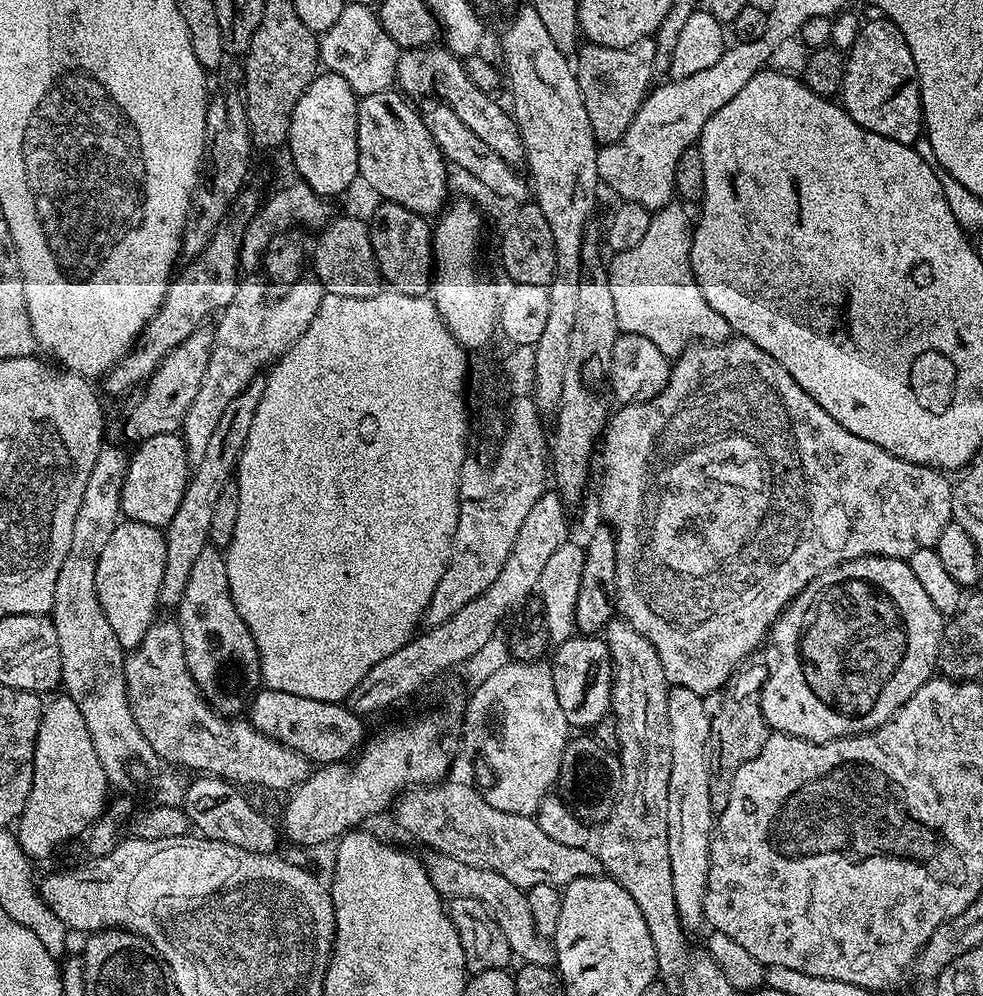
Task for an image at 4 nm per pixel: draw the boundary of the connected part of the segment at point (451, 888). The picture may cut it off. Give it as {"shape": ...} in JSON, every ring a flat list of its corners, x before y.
{"shape":[[429,851,427,855,423,857,424,868,428,872,430,882,434,882,441,896,461,896,482,902,490,910,498,926,502,926,502,934,506,934,506,942,510,942,513,957,526,964,537,964,547,968,555,965,556,950,553,941,536,931,534,914,530,914,530,902,525,889,514,886,514,882,502,878,502,874,478,866,468,866,466,862,458,862,458,858,450,858,441,852]]}

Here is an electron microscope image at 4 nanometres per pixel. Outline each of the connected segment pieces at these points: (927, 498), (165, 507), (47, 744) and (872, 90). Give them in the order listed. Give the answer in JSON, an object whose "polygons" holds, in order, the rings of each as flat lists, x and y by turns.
{"polygons":[[[733,335,731,338,717,344,705,344,703,342,690,344,679,356,671,361,671,365,672,373,666,382,666,386,657,396,650,398,650,402,626,404,617,407,611,413,608,427,604,429,602,437,602,452,604,448,604,485,600,488,600,512,604,515,603,523,611,528,616,536,615,611,630,626,634,626,634,630,638,630,638,634,642,634,642,638,646,638,656,647,658,658,662,662,662,670,666,674,669,685,685,688,686,690,694,690,694,694,705,697,709,692,718,692,723,689,732,673,751,657,748,655,763,640,765,643,772,623,783,613,780,611,787,604,791,605,796,597,803,592,805,586,814,578,821,576,826,570,830,570,847,560,862,558,863,556,889,556,895,560,907,560,910,554,914,554,914,550,935,548,938,542,938,534,942,534,942,530,946,530,946,526,953,523,952,484,950,480,944,477,947,475,943,471,930,468,926,464,915,464,914,462,906,462,902,458,894,458,894,454,882,450,882,446,874,446,874,442,866,442,866,438,858,438,858,434,850,434,850,430,838,426,838,422,834,422,834,418,830,418,830,414,826,414,826,410,822,410,822,406,818,406,818,402,814,402,814,398,810,398,810,394,806,394,806,390,802,390,802,386,798,386,798,382,794,382,794,378,790,378,790,374,786,374,786,370,781,364,774,362,774,358,770,358,770,354,766,354,766,350,758,350,758,346,754,346,754,342,750,342,746,338]],[[154,434,154,438,146,438,135,445,136,453,131,453,128,469,125,472,125,484,122,486,121,513,134,522,146,522,146,526,167,529,168,523,178,514,178,506,182,506,182,494,190,479,190,465,183,435]],[[53,695,44,705,34,746,34,778,25,808,14,828,17,842,29,861,44,860,54,855,56,848,80,835,83,837,105,815,110,800,108,792,106,771,95,754,82,711,69,696]],[[887,18,868,20,859,25,856,40,846,52,844,85,840,88,842,107,866,130,882,134,894,142,915,145,922,136,924,111,914,54,902,38,902,30]]]}

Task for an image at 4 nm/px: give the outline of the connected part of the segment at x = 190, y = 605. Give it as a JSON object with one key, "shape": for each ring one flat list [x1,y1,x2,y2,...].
{"shape":[[209,546,198,554,186,590,178,605,178,623,186,650,186,662,200,693,225,718,236,718,245,711,250,697,261,687,260,655,254,634,242,622,230,594,226,574,226,556,221,549]]}

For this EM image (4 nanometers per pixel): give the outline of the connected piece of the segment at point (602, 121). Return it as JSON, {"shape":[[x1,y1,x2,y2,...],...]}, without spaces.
{"shape":[[652,38,641,40,639,44,635,44,632,48,607,48,601,44,585,43,579,49,574,60,578,86,584,95,586,114,590,114,590,126,601,145,618,142,622,138,622,134,626,134,634,114,640,109,645,96,653,87,654,79,652,80,652,76,654,77,655,63,656,41]]}

